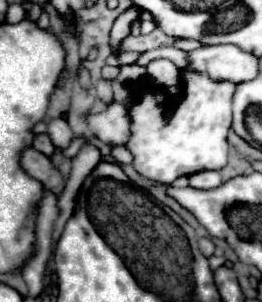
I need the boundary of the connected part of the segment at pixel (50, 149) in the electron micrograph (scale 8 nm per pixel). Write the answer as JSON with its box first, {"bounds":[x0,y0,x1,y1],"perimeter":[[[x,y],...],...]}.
{"bounds":[31,134,55,156],"perimeter":[[[37,134],[31,146],[33,146],[35,150],[39,150],[39,152],[43,152],[45,156],[51,156],[51,154],[55,152],[55,146],[51,144],[51,140],[49,140],[49,136],[47,136],[47,134]]]}

